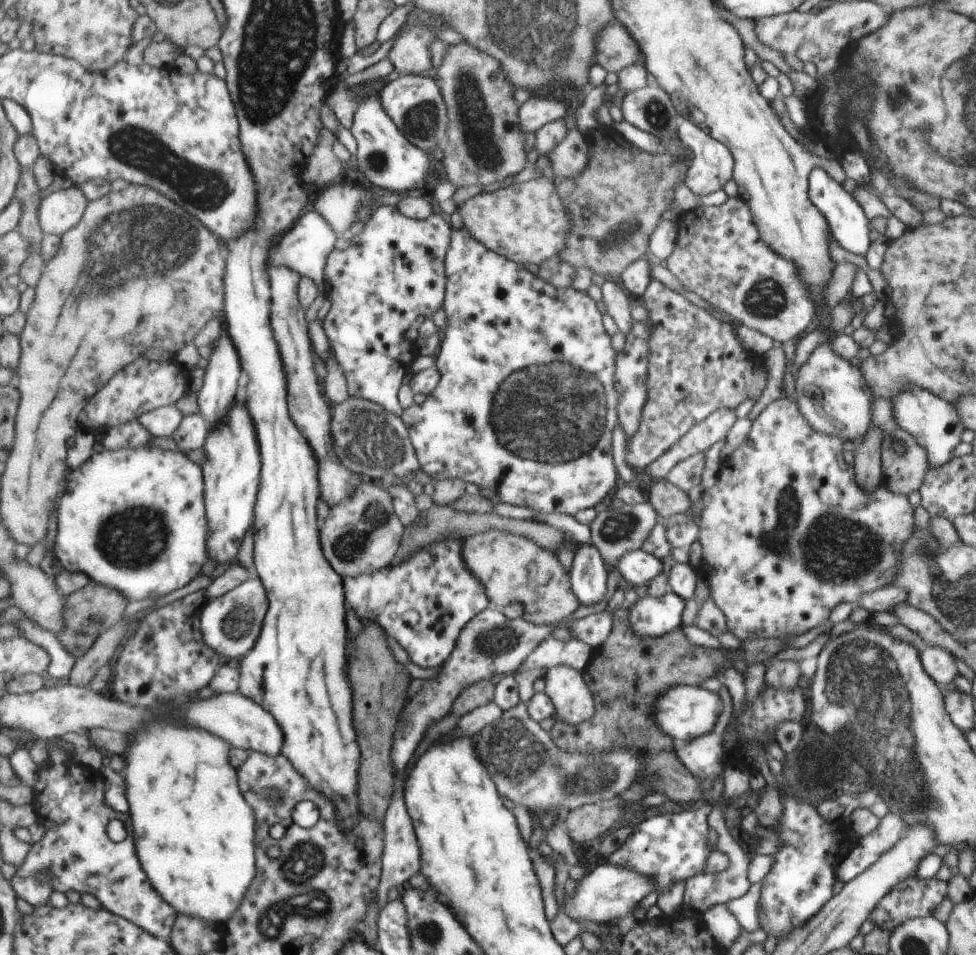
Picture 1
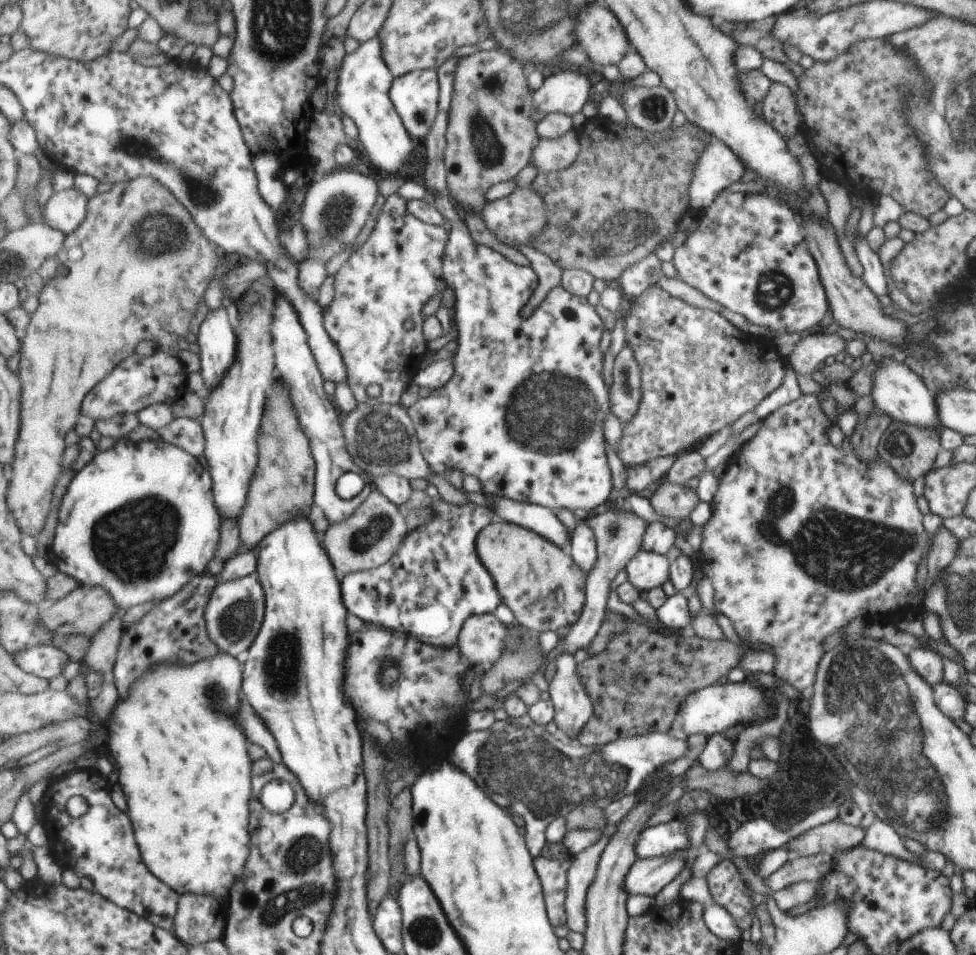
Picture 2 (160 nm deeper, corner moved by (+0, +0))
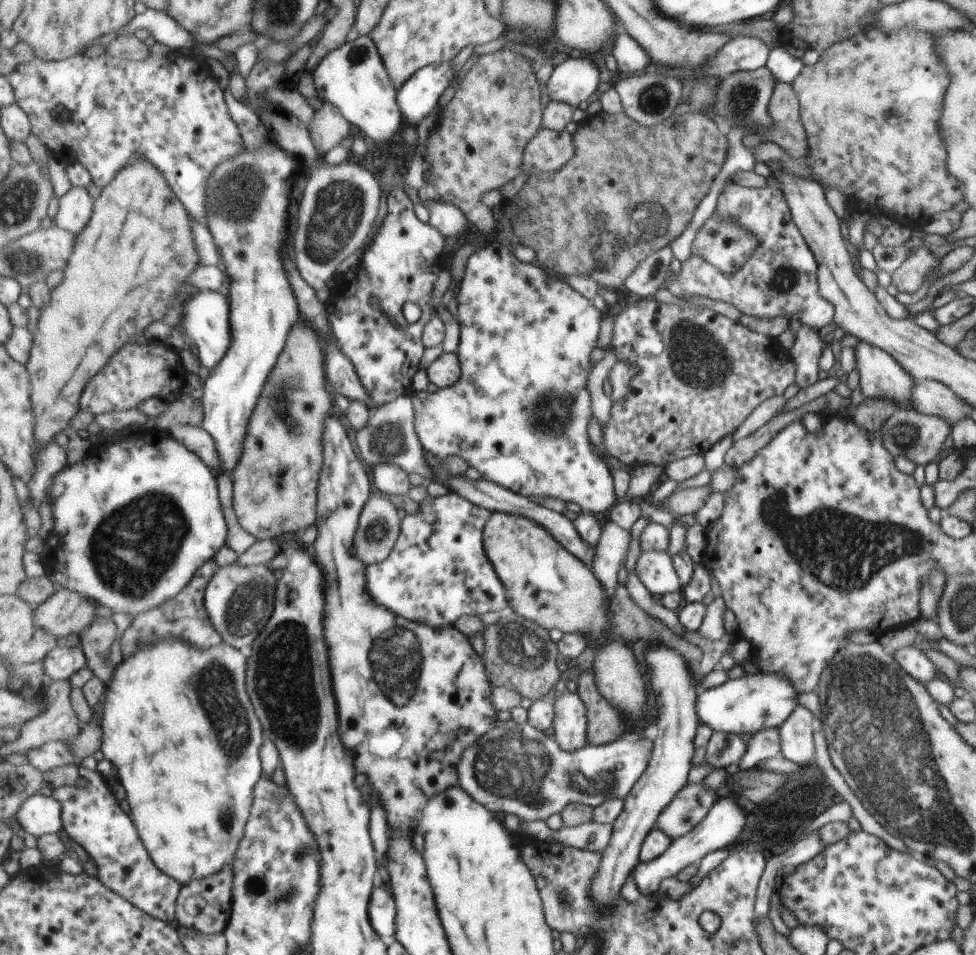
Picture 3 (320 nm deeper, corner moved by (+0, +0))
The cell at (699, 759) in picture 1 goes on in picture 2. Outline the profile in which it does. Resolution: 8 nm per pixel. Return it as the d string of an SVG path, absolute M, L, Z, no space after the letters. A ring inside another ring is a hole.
M527 714L497 721L486 731L467 732L452 748L450 761L474 778L498 805L511 809L511 812L523 818L529 852L532 857L536 857L546 844L544 828L555 817L564 817L573 806L581 804L594 804L597 808L604 809L608 803L631 795L665 763L672 763L676 758L682 757L687 747L685 740L655 731L641 736L621 737L621 740L614 740L611 744L588 747L579 742L568 742L559 733L549 732L549 728L535 724Z

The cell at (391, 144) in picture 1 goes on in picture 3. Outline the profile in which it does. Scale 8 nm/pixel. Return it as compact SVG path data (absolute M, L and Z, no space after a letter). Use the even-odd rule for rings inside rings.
M363 35L354 42L346 43L337 51L331 52L319 68L312 74L314 85L318 92L319 98L323 101L331 102L340 112L341 115L353 126L357 127L363 134L377 142L389 142L405 127L405 120L399 102L397 102L398 90L389 76L385 62L370 35Z

